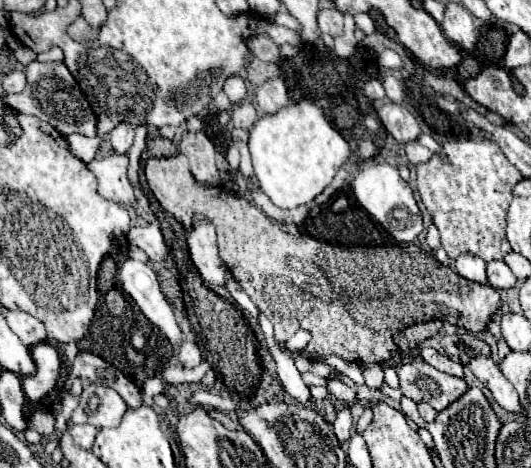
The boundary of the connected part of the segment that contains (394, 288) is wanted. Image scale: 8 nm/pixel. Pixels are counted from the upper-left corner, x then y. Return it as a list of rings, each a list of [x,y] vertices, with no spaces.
[[[177,154],[173,158],[153,158],[145,162],[145,176],[151,192],[159,200],[159,204],[173,214],[181,224],[191,222],[195,212],[201,212],[209,220],[213,220],[217,228],[217,244],[219,256],[231,270],[233,278],[243,286],[255,306],[267,314],[275,328],[277,344],[285,344],[299,328],[311,332],[311,342],[305,348],[309,354],[319,356],[339,356],[351,362],[373,362],[383,364],[393,358],[393,352],[399,352],[407,358],[407,352],[395,346],[393,330],[407,328],[417,322],[427,320],[447,320],[455,326],[463,326],[473,332],[481,332],[487,328],[491,316],[501,306],[499,292],[489,284],[469,282],[445,264],[441,264],[433,254],[423,252],[415,244],[399,246],[377,246],[377,248],[347,248],[347,246],[331,246],[327,242],[319,242],[311,236],[291,236],[281,230],[275,222],[271,222],[259,208],[255,208],[245,198],[225,192],[221,186],[203,188],[193,180],[189,172],[187,158]]]

